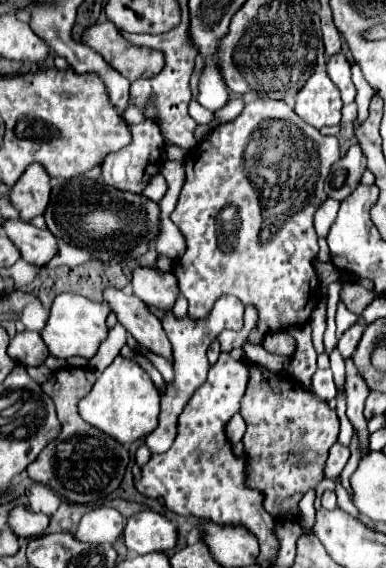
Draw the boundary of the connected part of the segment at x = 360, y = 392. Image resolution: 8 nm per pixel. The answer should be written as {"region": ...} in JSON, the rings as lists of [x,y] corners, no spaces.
{"region":[[[345,360],[345,366],[347,366],[347,384],[345,384],[347,418],[357,432],[359,452],[363,458],[369,454],[369,430],[367,430],[367,418],[363,416],[363,404],[365,404],[365,398],[369,396],[369,388],[365,380],[361,380],[361,374],[357,372],[357,368],[353,368],[351,360]]]}

